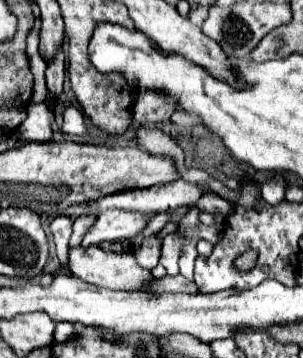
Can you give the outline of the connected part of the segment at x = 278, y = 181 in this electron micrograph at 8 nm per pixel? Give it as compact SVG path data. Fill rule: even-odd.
M283 175L271 178L262 184L262 197L270 205L278 205L285 200L286 180Z

